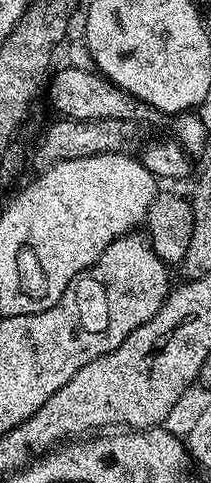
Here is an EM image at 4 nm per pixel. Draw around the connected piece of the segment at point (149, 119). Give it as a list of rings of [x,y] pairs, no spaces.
[[[62,67],[53,72],[48,79],[50,103],[63,119],[124,119],[135,124],[147,123],[150,127],[162,127],[168,117],[144,100],[120,90],[98,74],[97,70],[85,71],[82,67]]]

